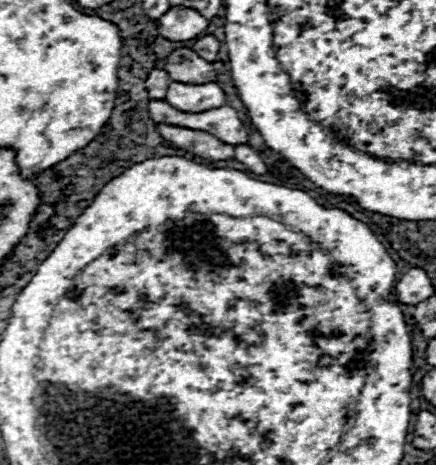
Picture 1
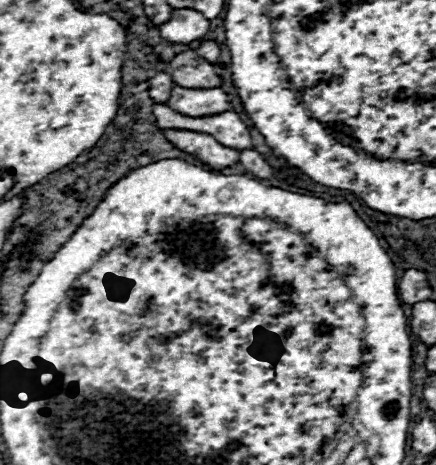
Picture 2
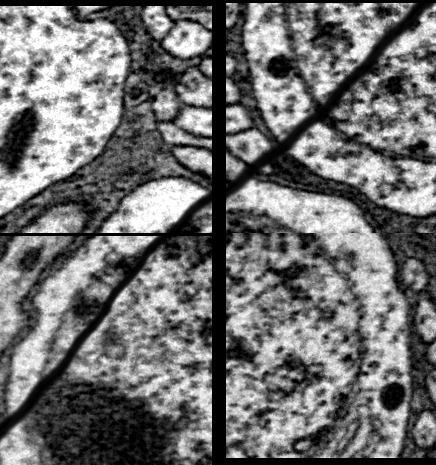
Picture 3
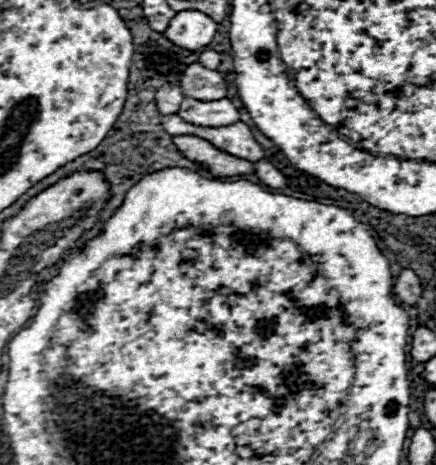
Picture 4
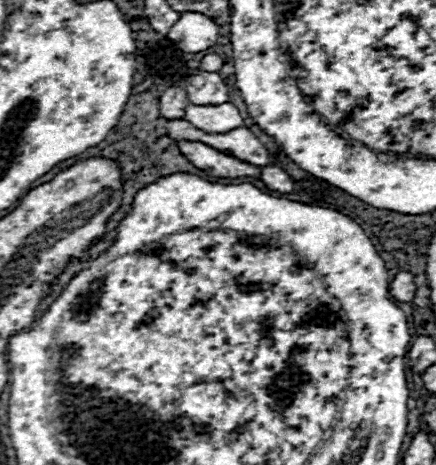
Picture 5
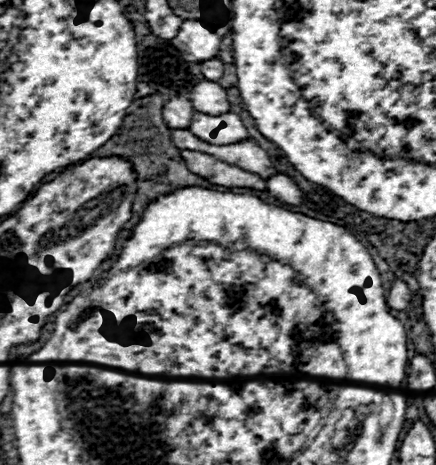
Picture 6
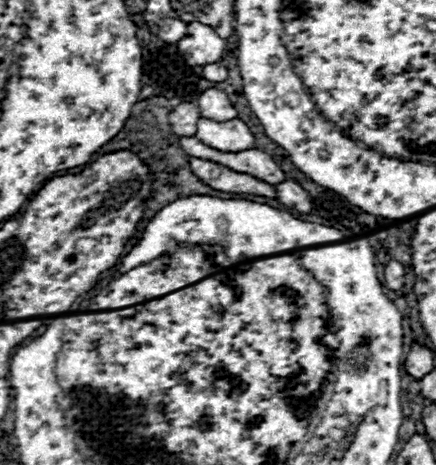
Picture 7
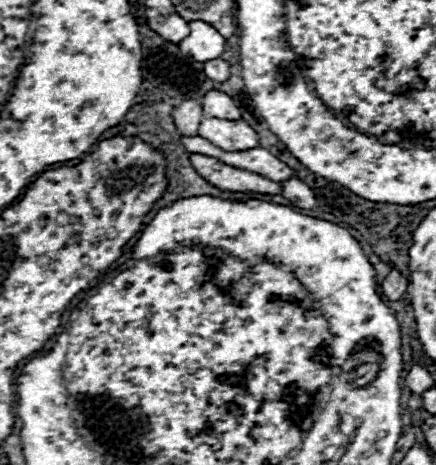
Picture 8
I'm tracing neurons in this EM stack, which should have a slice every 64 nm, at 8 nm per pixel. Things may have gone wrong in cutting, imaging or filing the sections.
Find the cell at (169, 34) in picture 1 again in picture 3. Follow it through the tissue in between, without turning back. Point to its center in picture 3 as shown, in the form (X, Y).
(188, 39)

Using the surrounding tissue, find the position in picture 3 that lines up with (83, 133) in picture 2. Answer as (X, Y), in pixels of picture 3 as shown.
(83, 144)

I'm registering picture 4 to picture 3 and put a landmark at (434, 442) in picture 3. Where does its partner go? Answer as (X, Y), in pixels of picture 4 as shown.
(432, 454)

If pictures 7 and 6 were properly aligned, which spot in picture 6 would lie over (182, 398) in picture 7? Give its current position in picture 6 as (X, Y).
(184, 392)

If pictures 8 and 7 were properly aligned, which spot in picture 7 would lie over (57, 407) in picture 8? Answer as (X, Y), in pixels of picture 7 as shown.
(56, 401)

